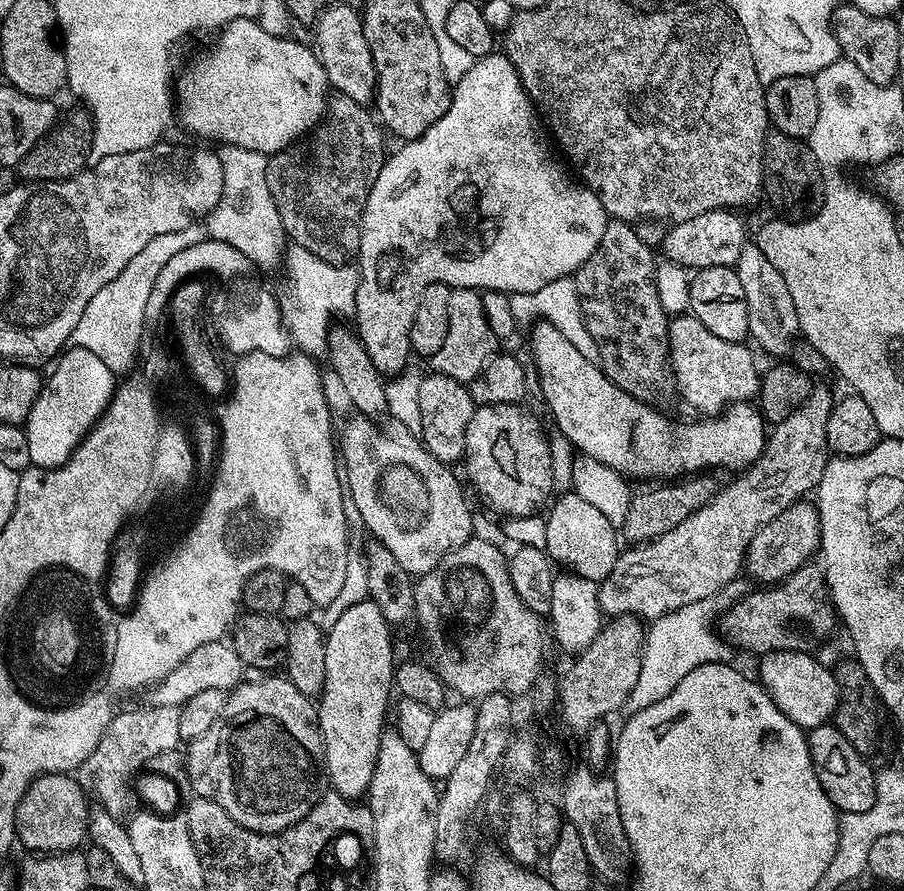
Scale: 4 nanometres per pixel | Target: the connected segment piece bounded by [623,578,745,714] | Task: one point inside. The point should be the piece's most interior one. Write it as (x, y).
(681, 641)

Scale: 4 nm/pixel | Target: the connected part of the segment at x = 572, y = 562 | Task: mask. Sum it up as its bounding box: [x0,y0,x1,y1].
[543,492,620,584]

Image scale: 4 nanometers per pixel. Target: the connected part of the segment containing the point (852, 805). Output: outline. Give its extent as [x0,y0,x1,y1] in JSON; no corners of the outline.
[807,722,876,813]

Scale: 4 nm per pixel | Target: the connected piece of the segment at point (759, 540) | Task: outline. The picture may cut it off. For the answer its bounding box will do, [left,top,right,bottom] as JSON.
[743,498,820,586]

